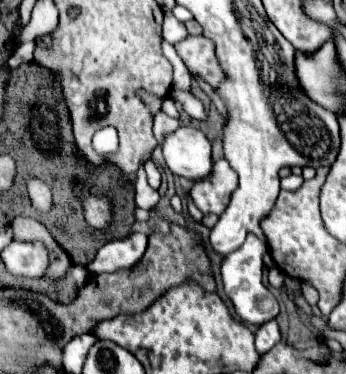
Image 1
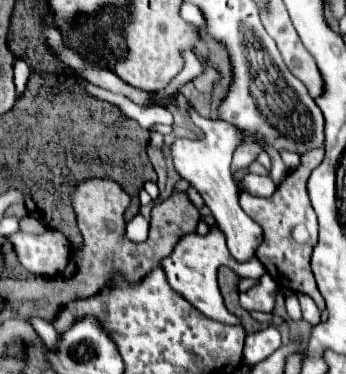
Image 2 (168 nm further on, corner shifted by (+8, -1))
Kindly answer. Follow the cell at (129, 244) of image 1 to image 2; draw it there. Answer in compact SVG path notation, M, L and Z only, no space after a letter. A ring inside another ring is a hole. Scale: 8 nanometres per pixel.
M140 213L128 223L126 237L130 241L146 241L146 237L148 237L148 221Z

